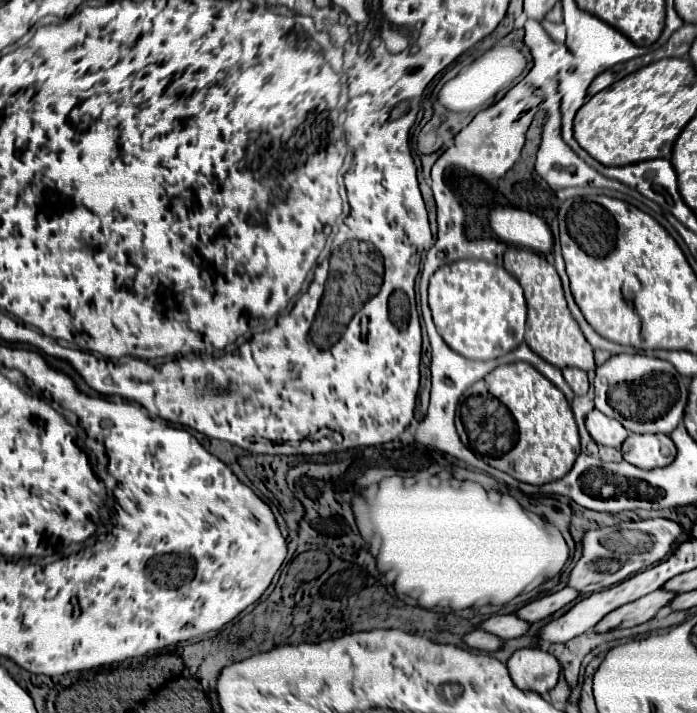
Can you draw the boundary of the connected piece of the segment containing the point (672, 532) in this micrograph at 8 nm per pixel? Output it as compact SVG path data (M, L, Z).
M653 518L653 520L641 520L641 522L621 522L609 528L595 528L587 530L583 534L583 552L577 564L573 566L567 586L575 588L581 594L599 592L605 588L611 588L629 576L661 562L669 550L675 538L681 534L681 526L665 520L665 518Z

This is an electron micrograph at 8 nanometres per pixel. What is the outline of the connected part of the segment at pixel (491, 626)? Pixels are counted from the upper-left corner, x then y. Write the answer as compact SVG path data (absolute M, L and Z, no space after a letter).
M493 614L487 620L483 620L479 624L479 628L489 632L489 634L495 634L501 640L511 640L511 638L519 638L519 636L527 634L529 624L525 624L523 620L515 618L513 614L505 614L505 616Z

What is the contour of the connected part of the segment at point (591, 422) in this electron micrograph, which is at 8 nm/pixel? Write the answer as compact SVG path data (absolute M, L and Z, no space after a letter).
M591 410L587 414L587 430L591 434L591 438L597 442L597 444L603 444L603 446L611 446L611 448L621 448L621 444L625 442L625 438L629 436L629 432L617 422L617 420L611 420L607 418L603 412L599 410Z

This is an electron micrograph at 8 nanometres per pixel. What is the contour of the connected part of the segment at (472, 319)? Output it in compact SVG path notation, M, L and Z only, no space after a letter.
M459 260L439 268L429 280L429 308L441 338L471 360L501 358L523 342L527 318L524 291L503 266L485 260Z

